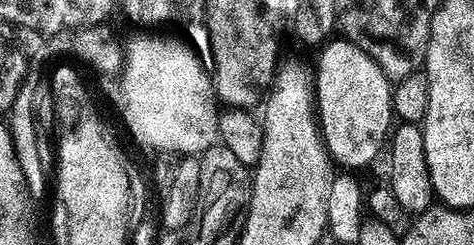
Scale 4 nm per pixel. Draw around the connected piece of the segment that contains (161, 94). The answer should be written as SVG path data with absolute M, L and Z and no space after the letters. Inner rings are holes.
M168 40L136 41L130 55L123 103L131 130L140 141L170 149L176 155L202 155L220 140L221 109L206 64Z

